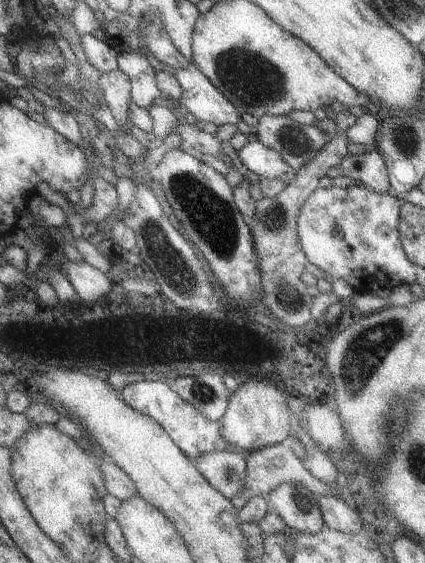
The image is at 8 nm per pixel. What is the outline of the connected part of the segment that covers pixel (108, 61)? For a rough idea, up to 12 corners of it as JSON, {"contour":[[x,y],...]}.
{"contour":[[81,34],[83,59],[99,74],[118,67],[119,51],[91,34]]}

